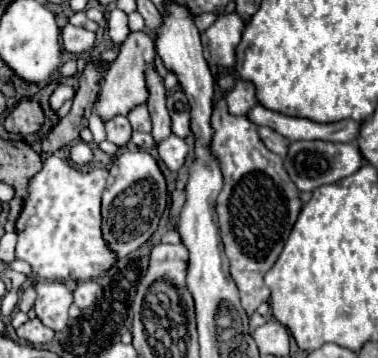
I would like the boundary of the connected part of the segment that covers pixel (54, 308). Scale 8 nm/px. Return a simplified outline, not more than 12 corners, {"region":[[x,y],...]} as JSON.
{"region":[[61,282],[37,284],[37,318],[51,330],[67,326],[73,294]]}

